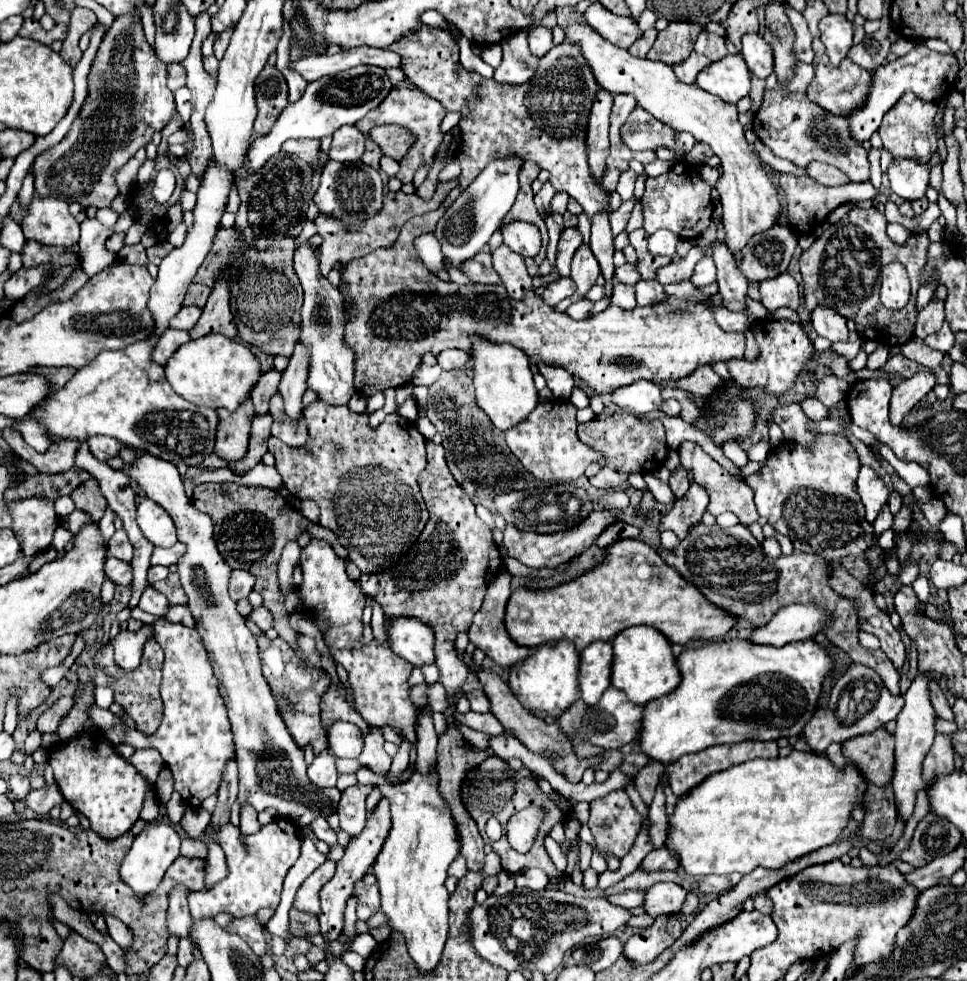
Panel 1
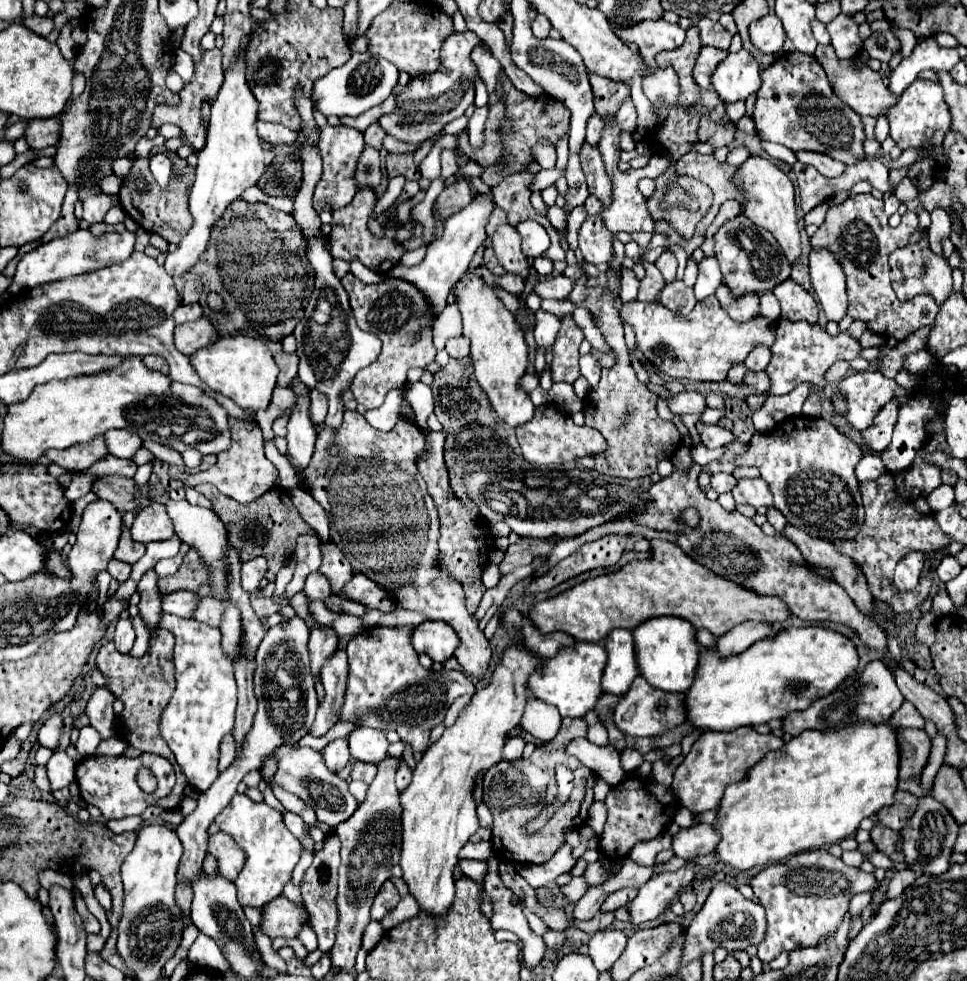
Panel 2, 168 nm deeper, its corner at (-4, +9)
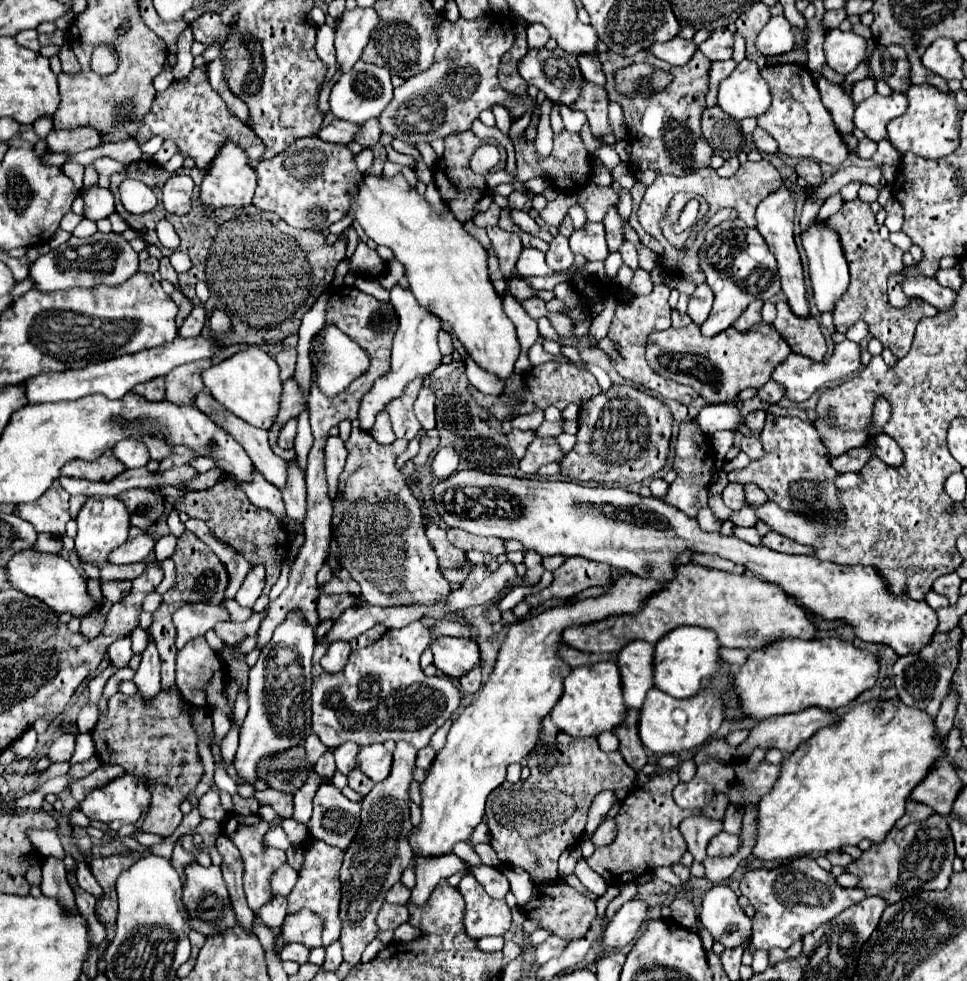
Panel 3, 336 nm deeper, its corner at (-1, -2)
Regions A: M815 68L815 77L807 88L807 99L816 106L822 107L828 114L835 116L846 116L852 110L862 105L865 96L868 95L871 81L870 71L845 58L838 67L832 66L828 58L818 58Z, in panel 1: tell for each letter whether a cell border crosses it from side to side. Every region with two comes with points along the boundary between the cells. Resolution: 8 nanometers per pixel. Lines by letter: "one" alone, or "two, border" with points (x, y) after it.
A: one

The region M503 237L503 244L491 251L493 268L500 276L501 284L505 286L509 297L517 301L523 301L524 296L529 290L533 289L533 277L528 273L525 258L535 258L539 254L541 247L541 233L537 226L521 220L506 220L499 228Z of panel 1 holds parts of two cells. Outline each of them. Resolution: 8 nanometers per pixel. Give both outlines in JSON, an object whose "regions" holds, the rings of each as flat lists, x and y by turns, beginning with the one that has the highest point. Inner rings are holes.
{"regions":[[[506,220,499,228,503,244,523,258,535,258,541,247,541,233,537,226,521,220]],[[504,244,490,253,493,268,500,276,501,284,505,286,509,297,523,301,525,294,534,288,533,277,526,270,525,258,516,252,512,252]]]}

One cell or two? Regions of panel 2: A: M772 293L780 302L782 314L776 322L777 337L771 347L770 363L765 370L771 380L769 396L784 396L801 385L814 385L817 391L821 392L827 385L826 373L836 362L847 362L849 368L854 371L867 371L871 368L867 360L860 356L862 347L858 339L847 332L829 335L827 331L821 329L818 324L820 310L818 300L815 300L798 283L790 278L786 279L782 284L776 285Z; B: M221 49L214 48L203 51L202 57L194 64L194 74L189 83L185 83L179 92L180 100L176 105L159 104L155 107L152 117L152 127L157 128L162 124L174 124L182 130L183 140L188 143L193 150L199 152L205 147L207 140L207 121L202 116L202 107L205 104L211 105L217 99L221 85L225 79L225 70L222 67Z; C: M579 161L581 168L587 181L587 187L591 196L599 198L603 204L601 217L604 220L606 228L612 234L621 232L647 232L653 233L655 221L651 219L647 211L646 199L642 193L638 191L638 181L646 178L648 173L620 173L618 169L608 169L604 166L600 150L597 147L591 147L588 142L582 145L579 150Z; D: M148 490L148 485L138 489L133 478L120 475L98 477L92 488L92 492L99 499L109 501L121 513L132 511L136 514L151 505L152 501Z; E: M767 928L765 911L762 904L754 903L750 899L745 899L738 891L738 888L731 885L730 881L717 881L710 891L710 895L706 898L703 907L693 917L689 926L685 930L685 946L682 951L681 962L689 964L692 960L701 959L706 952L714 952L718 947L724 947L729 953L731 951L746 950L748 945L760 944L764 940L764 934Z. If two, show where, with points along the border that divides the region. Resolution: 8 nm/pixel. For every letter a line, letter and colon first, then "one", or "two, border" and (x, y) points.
A: two, border (781, 318), (787, 318), (792, 321), (805, 320), (811, 325), (817, 324)
B: one
C: two, border (608, 173), (607, 175), (611, 181), (610, 203), (603, 208)
D: one
E: one

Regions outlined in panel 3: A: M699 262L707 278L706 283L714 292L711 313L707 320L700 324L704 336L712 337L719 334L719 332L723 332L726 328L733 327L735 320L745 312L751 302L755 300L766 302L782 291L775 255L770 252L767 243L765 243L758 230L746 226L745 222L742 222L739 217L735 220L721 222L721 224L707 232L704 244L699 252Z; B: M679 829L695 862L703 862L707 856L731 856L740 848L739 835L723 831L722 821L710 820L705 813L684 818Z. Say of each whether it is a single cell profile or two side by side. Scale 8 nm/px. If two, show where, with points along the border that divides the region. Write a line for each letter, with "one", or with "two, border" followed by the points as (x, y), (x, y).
A: one
B: two, border (722, 831), (717, 833), (706, 845), (705, 852), (707, 855)

